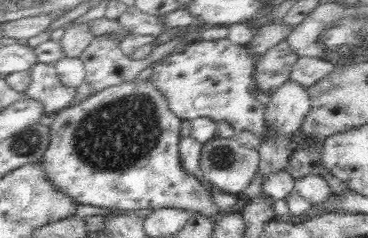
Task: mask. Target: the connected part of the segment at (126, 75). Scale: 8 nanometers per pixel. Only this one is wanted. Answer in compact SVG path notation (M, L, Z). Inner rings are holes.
M106 33L105 35L94 37L79 58L84 64L84 70L86 71L84 81L91 86L93 94L99 93L99 91L107 87L113 87L125 82L132 82L143 69L166 59L169 55L172 55L182 47L181 38L178 36L175 39L167 41L167 43L158 44L152 57L143 60L133 60L122 53L119 46L121 39L114 37L114 35L115 33Z

